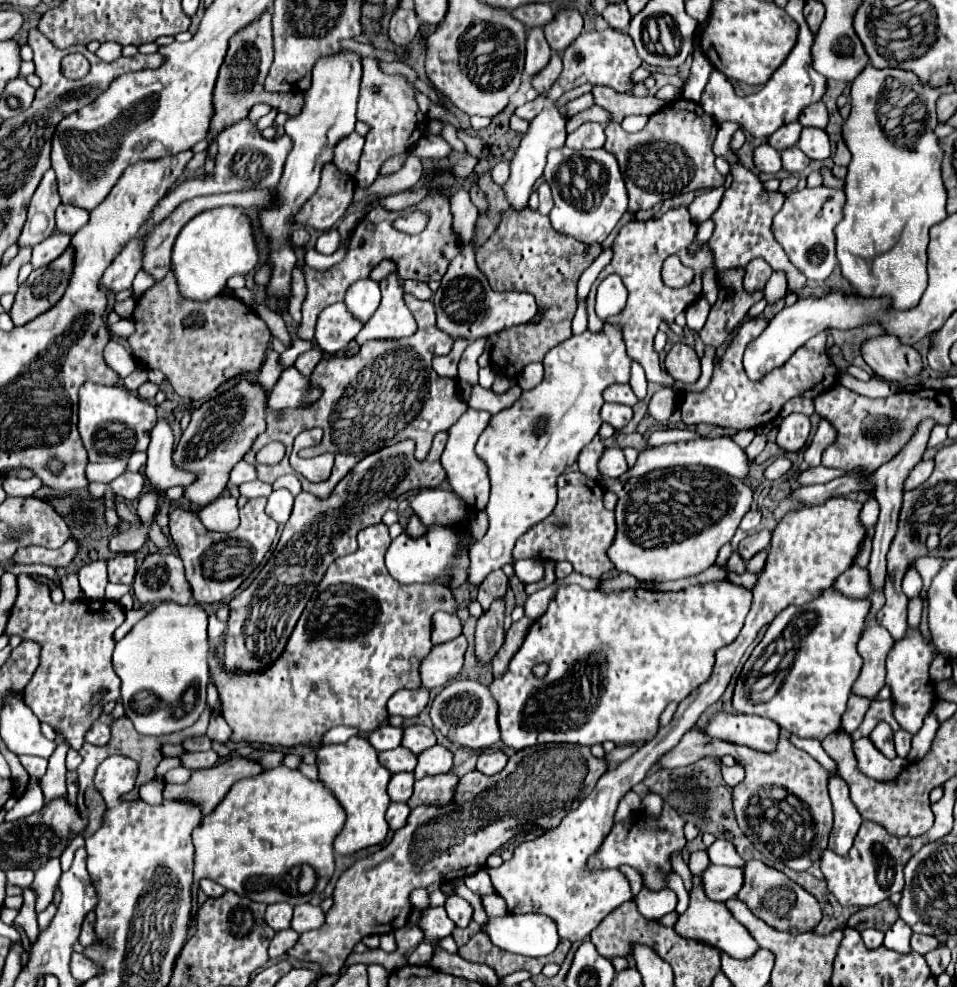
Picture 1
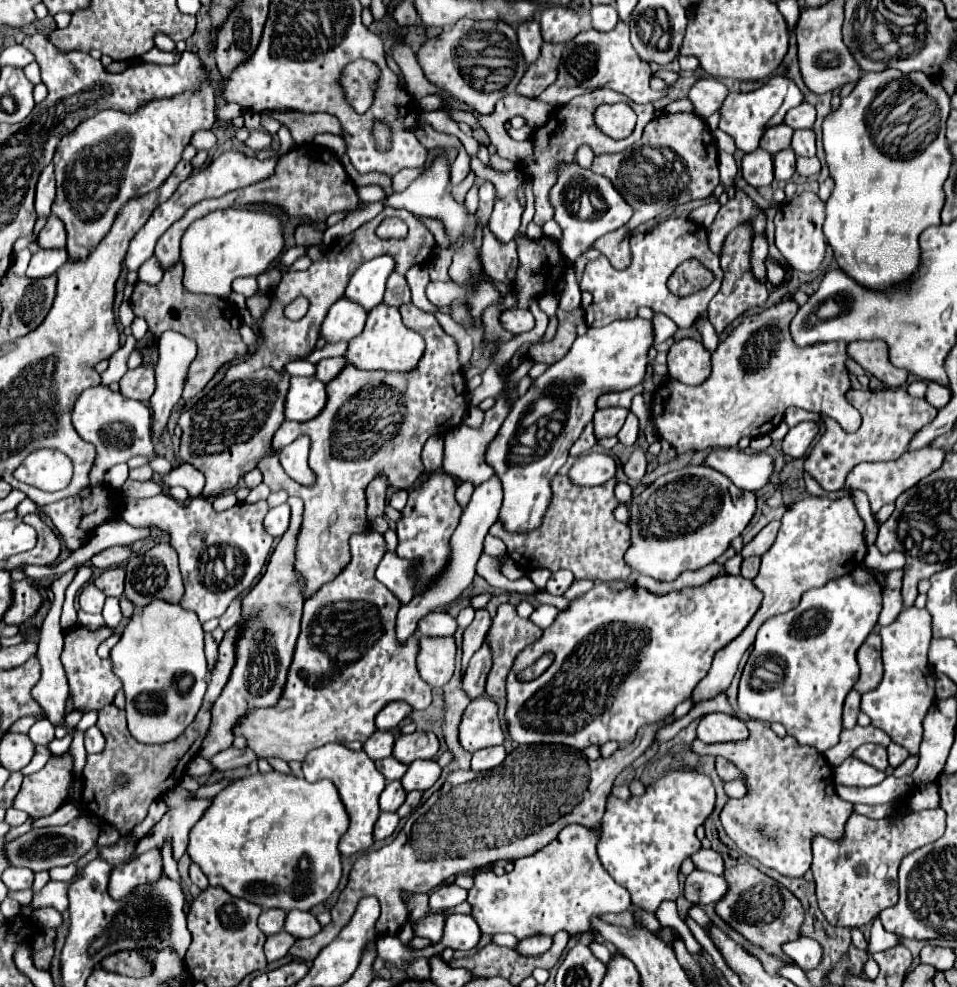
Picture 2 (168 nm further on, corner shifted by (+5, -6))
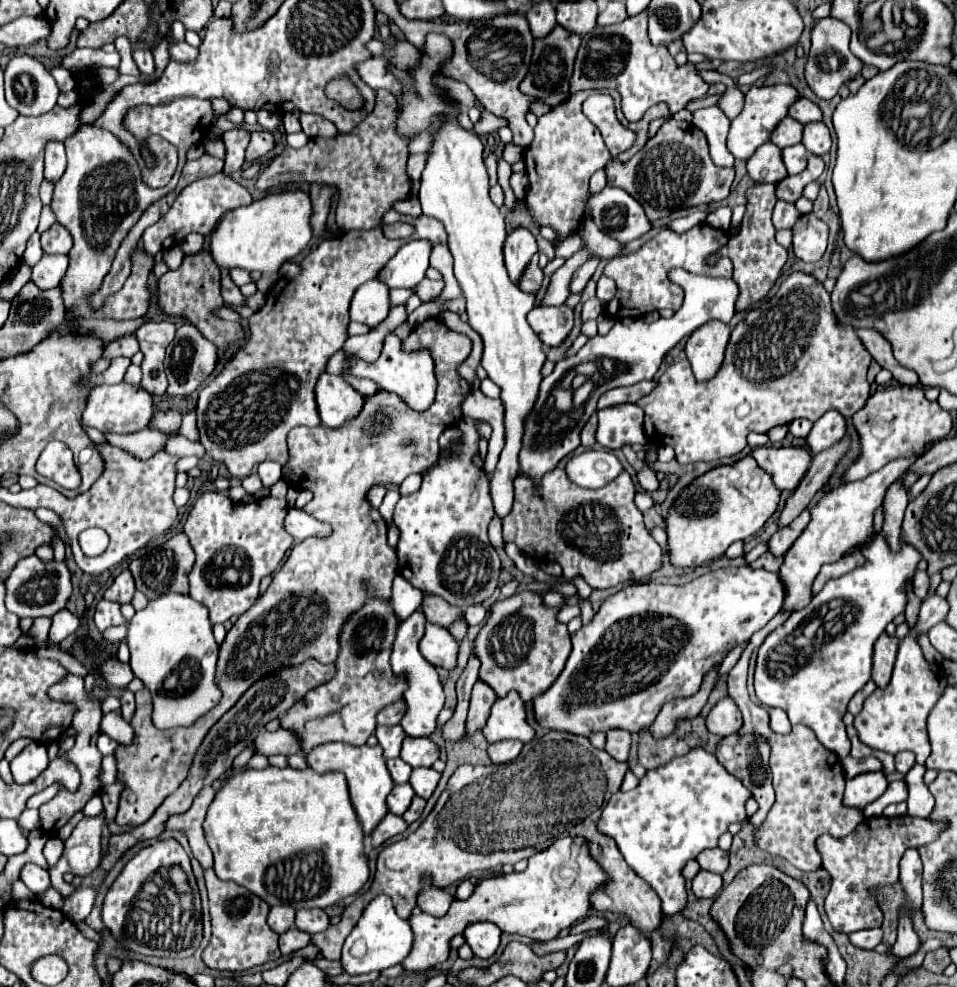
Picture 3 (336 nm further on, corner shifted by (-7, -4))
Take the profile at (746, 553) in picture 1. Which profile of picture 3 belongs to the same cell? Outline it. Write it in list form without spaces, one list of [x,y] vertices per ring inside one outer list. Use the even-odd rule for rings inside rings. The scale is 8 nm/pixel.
[[[804,510],[790,526],[774,532],[774,536],[768,542],[770,544],[770,552],[774,556],[784,556],[790,550],[790,546],[794,544],[794,540],[804,532],[806,522],[810,522],[810,510]]]

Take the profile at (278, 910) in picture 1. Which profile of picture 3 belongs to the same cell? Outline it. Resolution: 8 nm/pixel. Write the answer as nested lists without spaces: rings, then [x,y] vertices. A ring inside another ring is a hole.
[[[274,906],[274,908],[270,908],[270,914],[268,914],[268,926],[270,926],[274,932],[282,934],[282,932],[286,932],[288,928],[294,926],[294,914],[296,914],[294,908]]]

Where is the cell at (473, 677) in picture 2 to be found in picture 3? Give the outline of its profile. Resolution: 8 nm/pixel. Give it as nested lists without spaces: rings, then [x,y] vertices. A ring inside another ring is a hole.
[[[478,680],[472,688],[472,698],[470,698],[470,710],[468,710],[468,720],[466,720],[466,734],[472,738],[476,732],[480,732],[490,716],[490,708],[496,702],[496,692],[486,686],[482,680]]]

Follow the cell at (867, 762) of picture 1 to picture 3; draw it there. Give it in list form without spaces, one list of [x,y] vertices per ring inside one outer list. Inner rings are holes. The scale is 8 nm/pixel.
[[[866,772],[856,776],[854,780],[846,782],[844,792],[844,804],[848,808],[858,808],[860,812],[866,808],[866,804],[880,798],[888,788],[888,780],[882,772]]]

